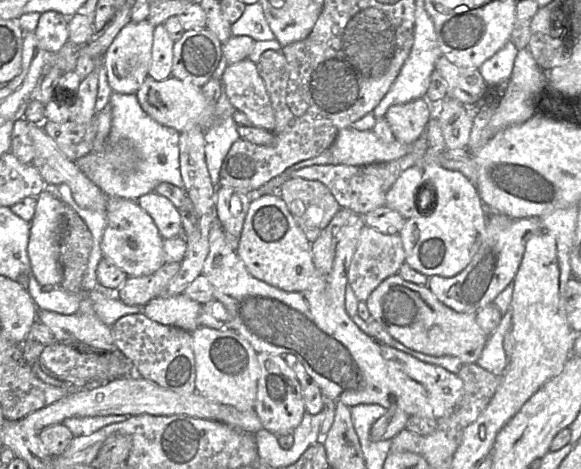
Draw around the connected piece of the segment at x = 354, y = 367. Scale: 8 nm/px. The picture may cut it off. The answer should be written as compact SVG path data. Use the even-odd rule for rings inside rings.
M357 214L356 220L341 230L335 248L333 267L325 278L325 287L322 290L286 292L254 278L248 272L226 239L216 217L209 230L209 251L203 265L202 275L212 285L214 300L221 302L229 313L231 330L247 340L256 353L266 352L280 356L287 353L294 354L326 398L334 402L341 402L348 407L358 404L378 404L385 409L399 407L409 416L437 420L449 413L460 400L463 394L462 380L442 367L422 362L410 354L369 337L346 312L345 291L348 283L348 270L364 225L366 224L363 216Z

